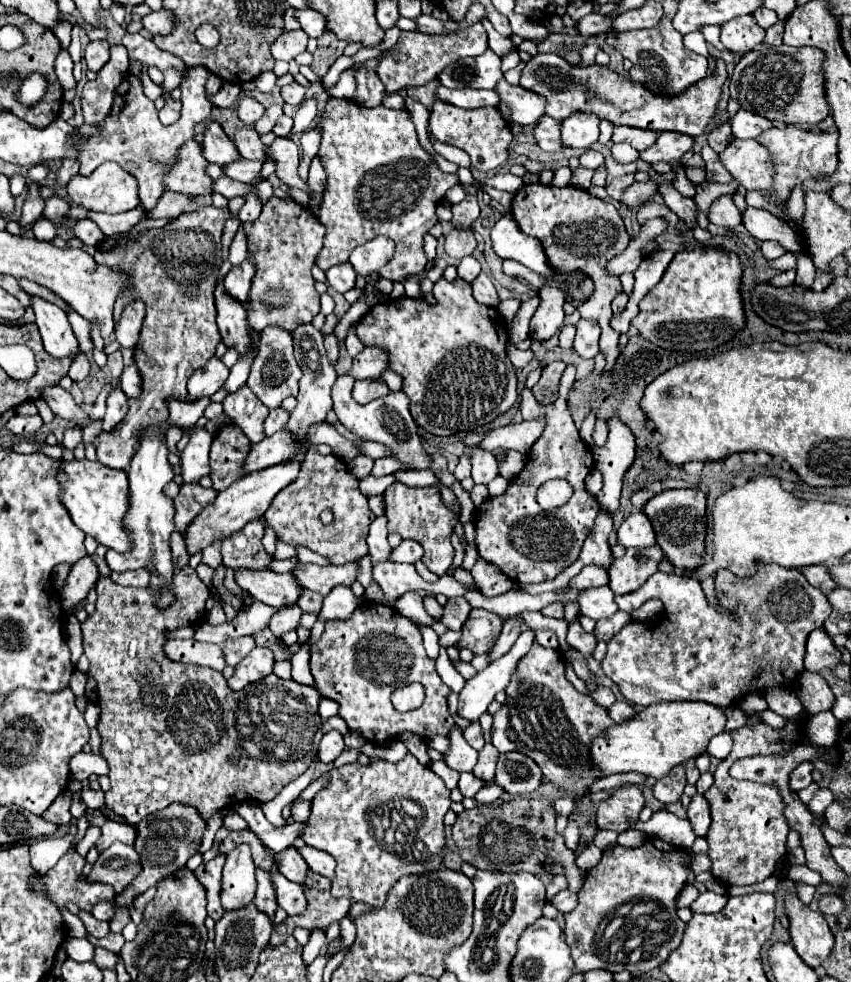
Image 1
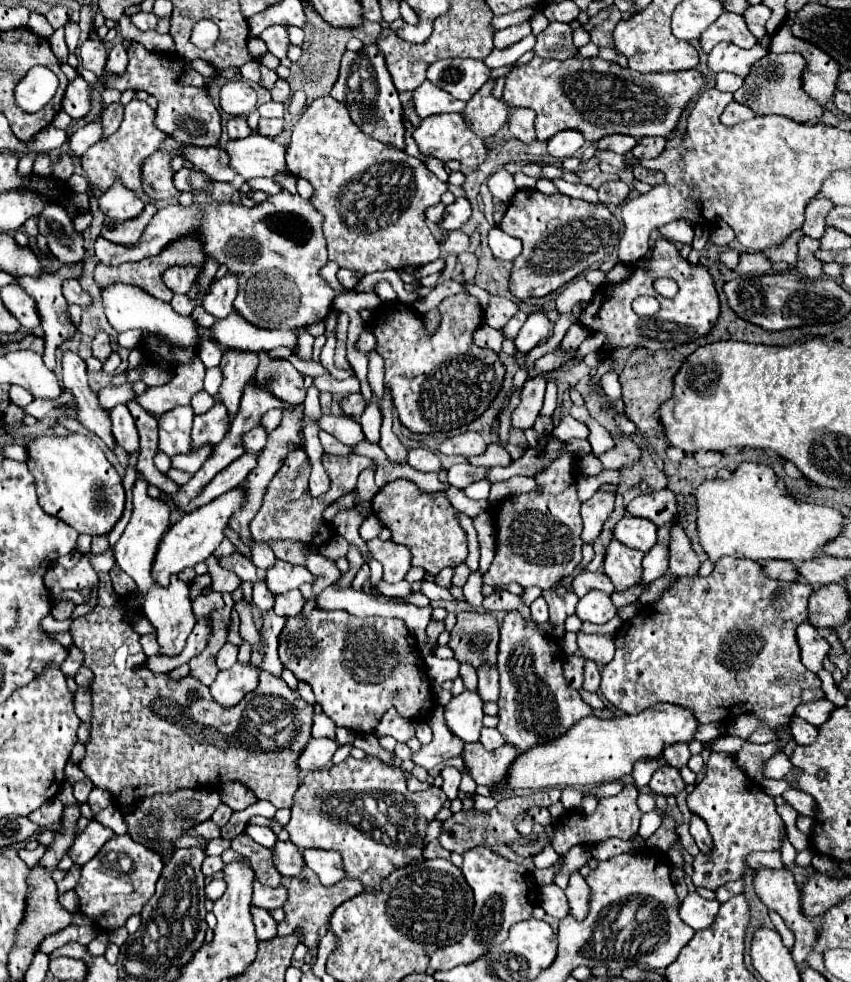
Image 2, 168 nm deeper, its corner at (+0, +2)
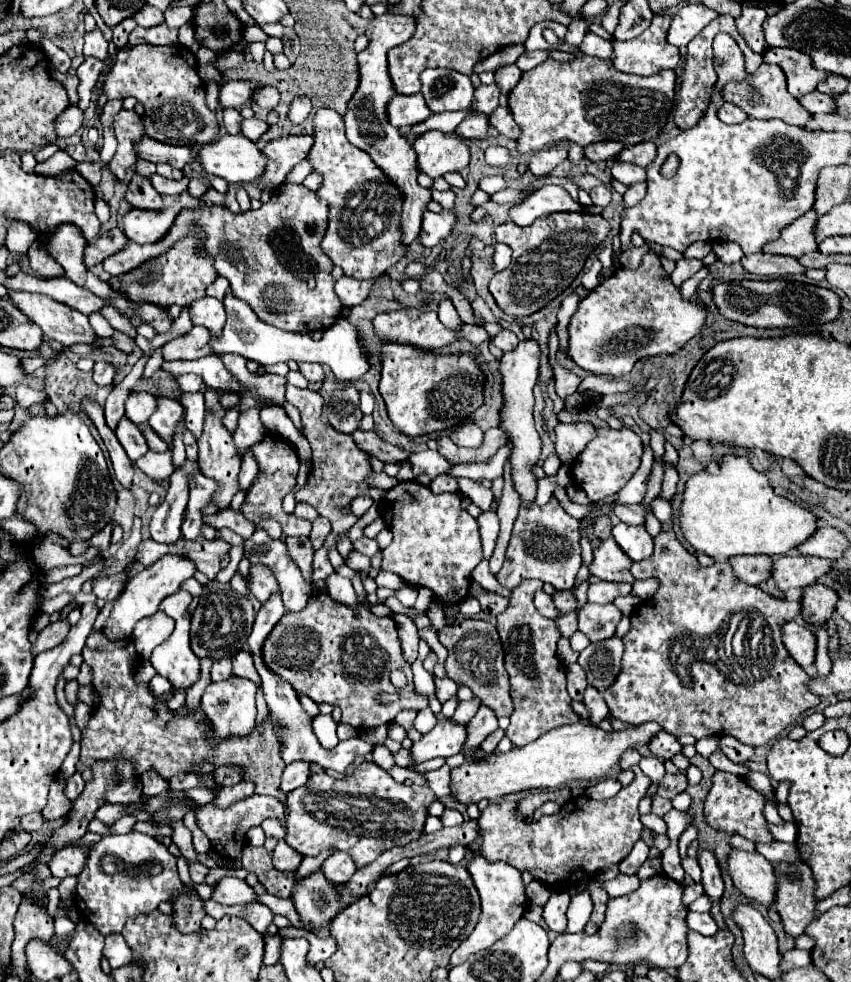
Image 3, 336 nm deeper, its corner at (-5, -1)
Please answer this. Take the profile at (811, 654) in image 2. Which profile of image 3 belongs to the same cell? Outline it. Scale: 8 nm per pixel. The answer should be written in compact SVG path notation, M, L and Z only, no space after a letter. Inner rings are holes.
M786 622L782 626L782 640L788 650L788 654L806 670L814 672L814 654L816 654L816 638L814 634L798 624L798 622Z

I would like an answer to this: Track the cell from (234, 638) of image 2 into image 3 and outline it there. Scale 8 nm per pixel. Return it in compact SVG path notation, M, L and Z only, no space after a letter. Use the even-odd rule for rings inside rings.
M240 650L234 658L232 658L232 670L234 670L234 676L240 676L240 678L248 678L252 680L256 686L260 686L260 676L256 674L256 668L254 668L254 662L252 662L252 656L244 650Z

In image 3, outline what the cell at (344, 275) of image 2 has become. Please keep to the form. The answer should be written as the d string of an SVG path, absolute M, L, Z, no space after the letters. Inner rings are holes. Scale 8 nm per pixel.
M342 276L336 282L336 294L344 306L352 308L352 306L358 306L366 300L366 296L372 288L372 282L374 280L354 280L354 278Z

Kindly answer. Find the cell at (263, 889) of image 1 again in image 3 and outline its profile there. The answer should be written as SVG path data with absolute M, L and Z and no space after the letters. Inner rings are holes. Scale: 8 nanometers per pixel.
M266 936L266 954L264 954L264 964L272 966L278 962L280 958L280 938L278 936Z

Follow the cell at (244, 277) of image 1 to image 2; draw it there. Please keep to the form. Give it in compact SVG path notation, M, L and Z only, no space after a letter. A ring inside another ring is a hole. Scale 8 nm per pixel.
M227 273L225 277L221 277L209 291L209 295L205 295L203 299L203 309L207 313L211 313L217 319L227 317L233 311L233 301L235 295L239 291L239 283L237 283L237 275Z

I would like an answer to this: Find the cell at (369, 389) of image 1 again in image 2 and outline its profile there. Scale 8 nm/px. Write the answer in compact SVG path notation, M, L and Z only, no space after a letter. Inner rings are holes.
M361 393L347 395L347 397L341 401L341 409L343 409L347 415L351 415L351 417L359 417L365 407L367 407L367 403L365 403L365 397L363 397Z

